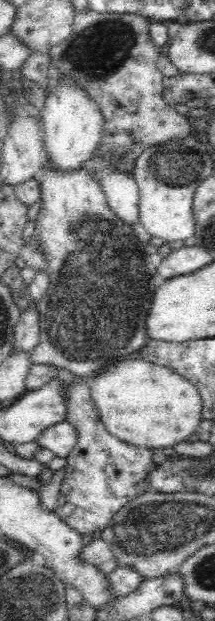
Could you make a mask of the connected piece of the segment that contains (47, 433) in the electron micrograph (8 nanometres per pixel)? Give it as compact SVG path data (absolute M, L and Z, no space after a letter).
M66 421L55 423L45 429L36 442L39 446L45 450L53 452L57 457L67 457L67 454L71 452L77 443L77 430L75 427Z

